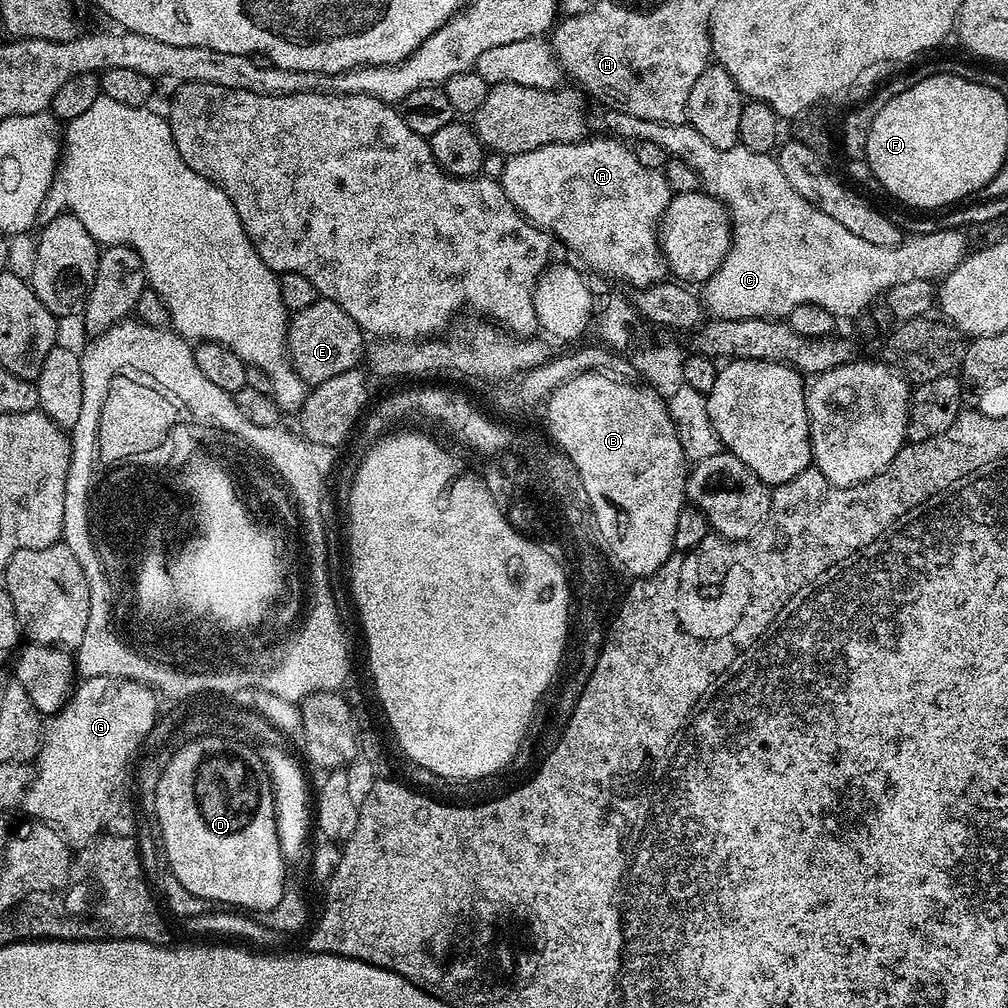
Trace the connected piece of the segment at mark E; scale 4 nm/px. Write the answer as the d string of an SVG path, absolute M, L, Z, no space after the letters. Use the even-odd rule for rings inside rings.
M317 298L314 306L291 313L288 321L288 361L304 379L305 385L315 386L357 367L366 352L364 339L364 329L350 318L350 314L346 314L346 310L342 310L342 306Z

